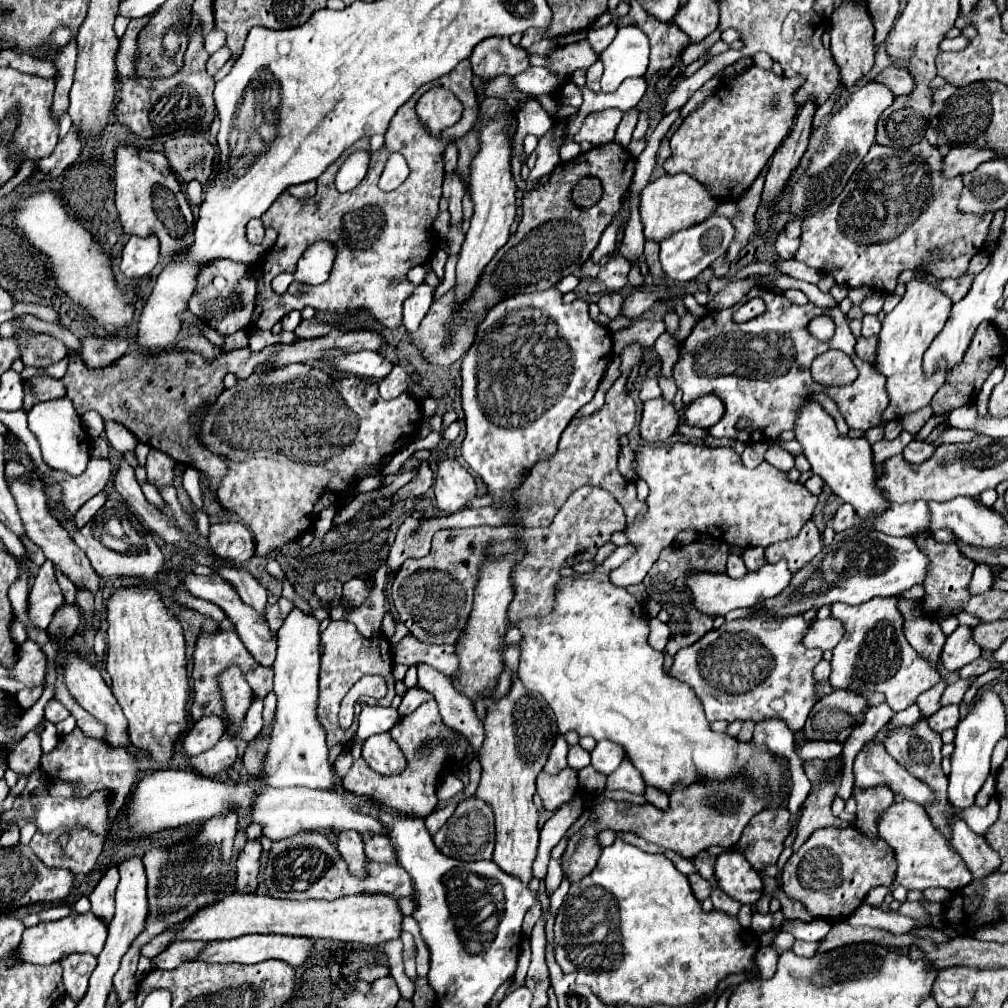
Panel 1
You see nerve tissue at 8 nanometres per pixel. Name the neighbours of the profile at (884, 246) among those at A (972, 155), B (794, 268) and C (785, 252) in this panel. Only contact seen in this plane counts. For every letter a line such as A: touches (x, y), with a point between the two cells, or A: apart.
A: touches (947, 174)
B: touches (808, 265)
C: touches (797, 248)

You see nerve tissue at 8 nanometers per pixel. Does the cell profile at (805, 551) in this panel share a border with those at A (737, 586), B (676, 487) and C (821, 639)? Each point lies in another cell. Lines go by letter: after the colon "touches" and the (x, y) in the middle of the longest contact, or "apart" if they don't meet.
A: touches (780, 561)
B: touches (789, 537)
C: apart

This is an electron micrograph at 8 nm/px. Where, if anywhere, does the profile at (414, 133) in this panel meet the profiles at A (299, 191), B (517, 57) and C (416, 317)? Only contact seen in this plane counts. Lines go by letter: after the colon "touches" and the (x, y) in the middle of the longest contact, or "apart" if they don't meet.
A: touches (303, 197)
B: touches (471, 66)
C: touches (403, 302)

